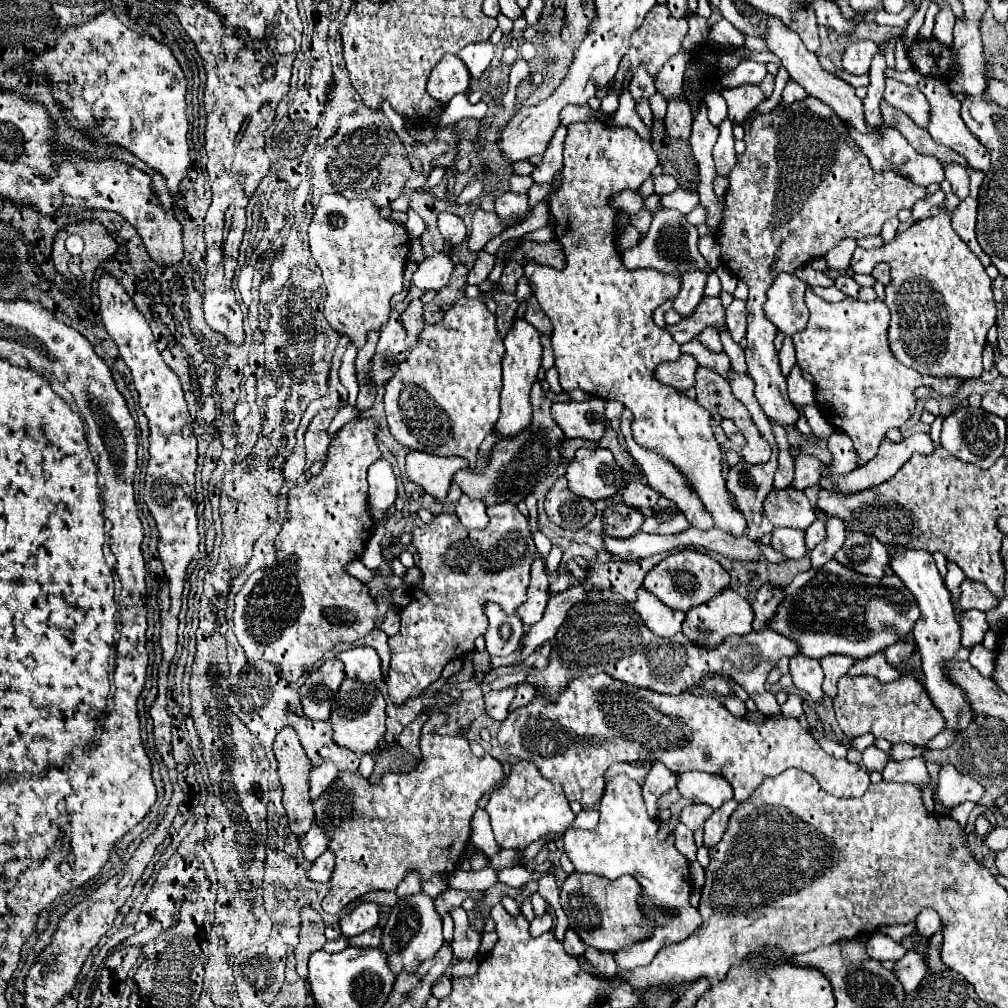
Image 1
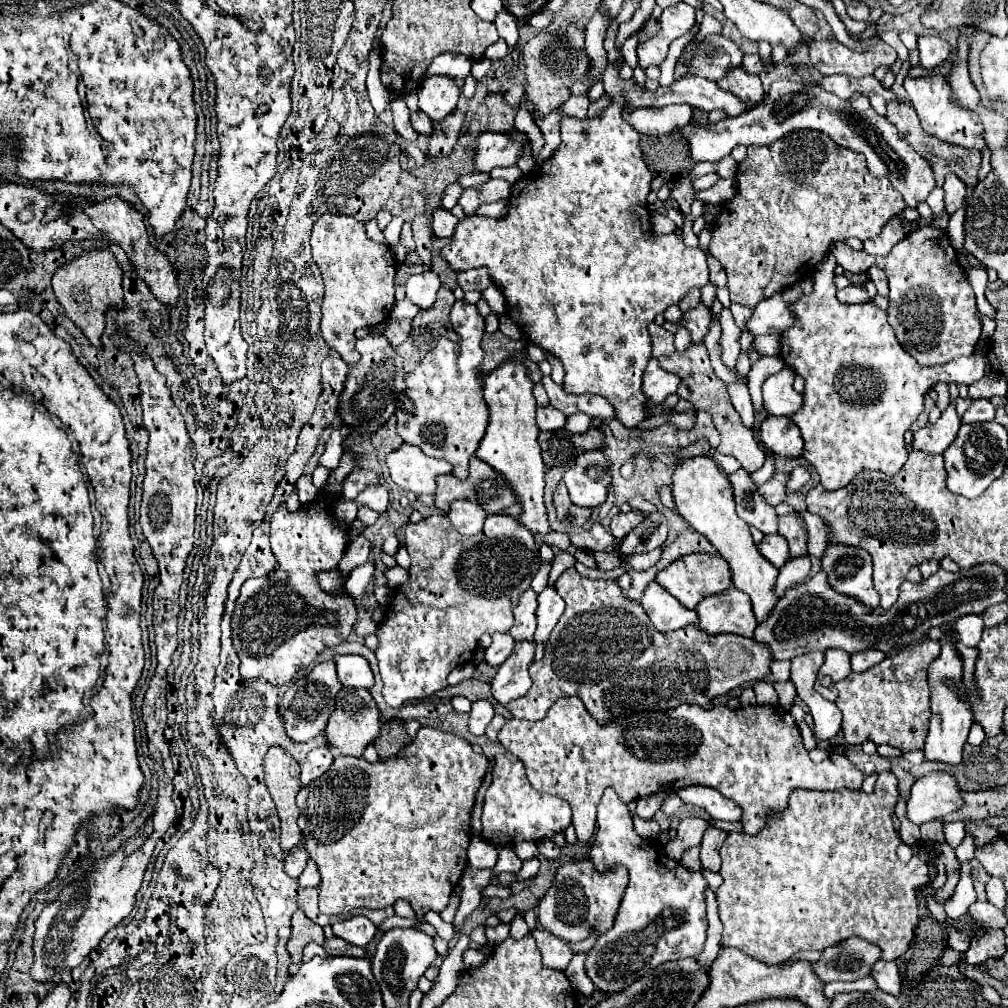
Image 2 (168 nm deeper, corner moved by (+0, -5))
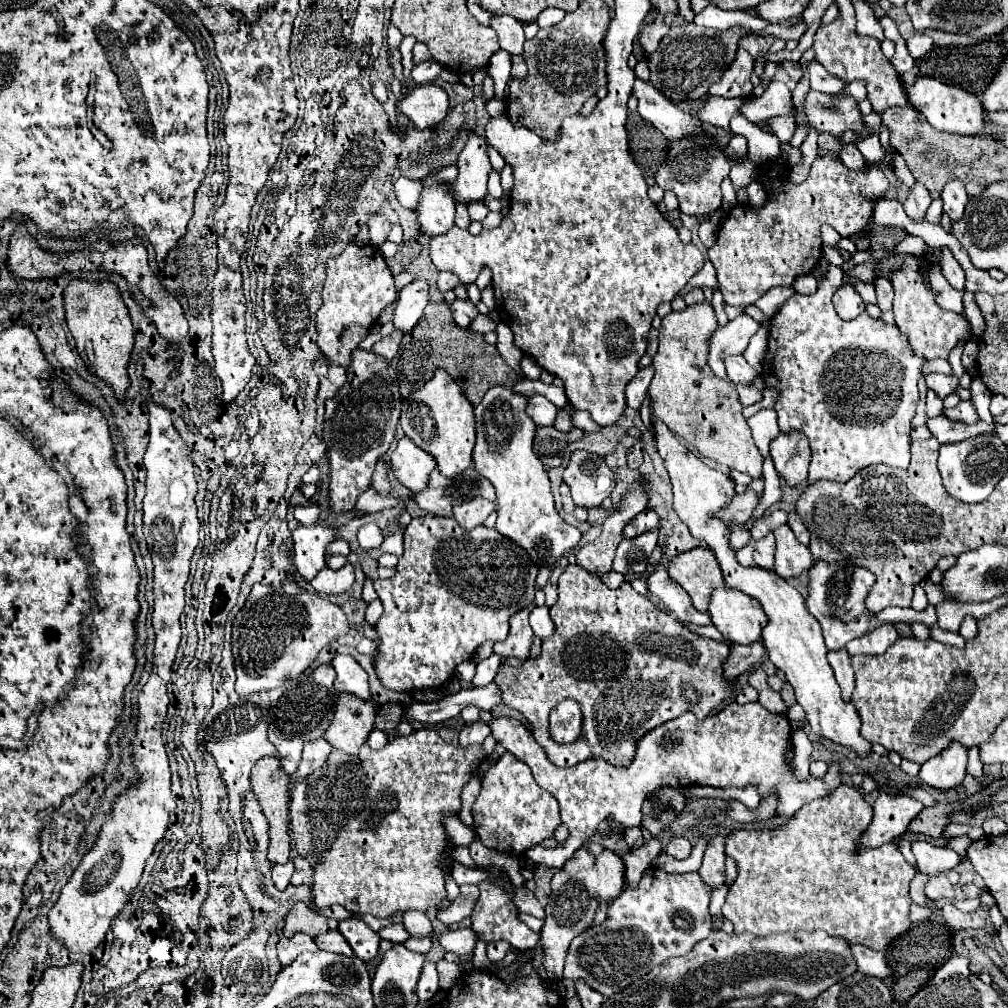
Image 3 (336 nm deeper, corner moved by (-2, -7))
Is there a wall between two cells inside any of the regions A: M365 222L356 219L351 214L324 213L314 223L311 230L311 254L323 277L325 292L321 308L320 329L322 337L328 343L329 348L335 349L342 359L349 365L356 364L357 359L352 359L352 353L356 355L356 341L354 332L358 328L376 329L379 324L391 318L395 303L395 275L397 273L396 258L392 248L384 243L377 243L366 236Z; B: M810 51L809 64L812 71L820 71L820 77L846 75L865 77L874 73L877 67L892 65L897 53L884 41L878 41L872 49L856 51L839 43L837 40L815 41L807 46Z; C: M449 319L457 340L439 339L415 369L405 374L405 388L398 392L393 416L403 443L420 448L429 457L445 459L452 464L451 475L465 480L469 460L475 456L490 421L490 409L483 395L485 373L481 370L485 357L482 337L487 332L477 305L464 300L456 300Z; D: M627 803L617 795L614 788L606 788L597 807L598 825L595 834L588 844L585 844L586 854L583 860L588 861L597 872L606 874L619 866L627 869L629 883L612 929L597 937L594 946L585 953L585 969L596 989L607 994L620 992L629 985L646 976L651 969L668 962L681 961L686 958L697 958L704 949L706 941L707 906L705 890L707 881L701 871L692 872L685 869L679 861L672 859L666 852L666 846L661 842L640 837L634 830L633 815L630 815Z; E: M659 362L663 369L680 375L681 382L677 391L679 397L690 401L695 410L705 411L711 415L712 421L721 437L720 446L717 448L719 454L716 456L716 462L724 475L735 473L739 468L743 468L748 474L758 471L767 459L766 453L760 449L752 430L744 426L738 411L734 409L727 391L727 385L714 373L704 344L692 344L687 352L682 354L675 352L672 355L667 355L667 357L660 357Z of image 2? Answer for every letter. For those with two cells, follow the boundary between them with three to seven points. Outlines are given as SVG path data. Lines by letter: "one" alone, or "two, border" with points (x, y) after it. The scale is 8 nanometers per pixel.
A: one
B: one
C: one
D: one
E: two, border (719, 454), (723, 453), (733, 456), (741, 467)

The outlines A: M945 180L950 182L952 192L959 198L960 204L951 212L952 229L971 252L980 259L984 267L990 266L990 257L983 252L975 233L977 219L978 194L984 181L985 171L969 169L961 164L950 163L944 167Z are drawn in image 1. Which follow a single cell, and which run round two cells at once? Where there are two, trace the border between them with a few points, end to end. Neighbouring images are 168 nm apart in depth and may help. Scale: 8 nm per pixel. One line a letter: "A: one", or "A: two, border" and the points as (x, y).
A: two, border (969, 169), (968, 193), (961, 201)

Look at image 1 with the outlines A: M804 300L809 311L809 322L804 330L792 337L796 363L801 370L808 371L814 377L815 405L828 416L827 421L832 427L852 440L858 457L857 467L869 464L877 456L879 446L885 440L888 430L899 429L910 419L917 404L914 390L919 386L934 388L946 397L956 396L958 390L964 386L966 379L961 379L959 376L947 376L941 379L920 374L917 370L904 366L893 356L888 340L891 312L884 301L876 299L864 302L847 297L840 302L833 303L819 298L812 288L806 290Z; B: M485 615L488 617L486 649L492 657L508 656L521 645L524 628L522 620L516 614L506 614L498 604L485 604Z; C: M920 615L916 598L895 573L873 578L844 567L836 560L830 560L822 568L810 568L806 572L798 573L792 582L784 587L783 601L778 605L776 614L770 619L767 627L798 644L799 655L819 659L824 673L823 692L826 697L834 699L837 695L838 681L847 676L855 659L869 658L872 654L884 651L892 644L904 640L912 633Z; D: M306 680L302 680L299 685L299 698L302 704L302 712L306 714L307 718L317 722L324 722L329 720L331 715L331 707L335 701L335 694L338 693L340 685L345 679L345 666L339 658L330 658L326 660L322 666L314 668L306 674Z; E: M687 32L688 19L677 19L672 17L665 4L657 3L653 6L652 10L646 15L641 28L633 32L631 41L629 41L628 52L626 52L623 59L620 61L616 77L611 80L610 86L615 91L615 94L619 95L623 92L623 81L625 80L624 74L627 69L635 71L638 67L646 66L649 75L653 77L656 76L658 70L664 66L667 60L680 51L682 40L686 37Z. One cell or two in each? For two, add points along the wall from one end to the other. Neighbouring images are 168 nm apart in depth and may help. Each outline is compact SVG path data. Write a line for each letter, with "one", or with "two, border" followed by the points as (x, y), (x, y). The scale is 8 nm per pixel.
A: one
B: one
C: two, border (855, 658), (844, 653), (832, 653), (819, 659)
D: one
E: one

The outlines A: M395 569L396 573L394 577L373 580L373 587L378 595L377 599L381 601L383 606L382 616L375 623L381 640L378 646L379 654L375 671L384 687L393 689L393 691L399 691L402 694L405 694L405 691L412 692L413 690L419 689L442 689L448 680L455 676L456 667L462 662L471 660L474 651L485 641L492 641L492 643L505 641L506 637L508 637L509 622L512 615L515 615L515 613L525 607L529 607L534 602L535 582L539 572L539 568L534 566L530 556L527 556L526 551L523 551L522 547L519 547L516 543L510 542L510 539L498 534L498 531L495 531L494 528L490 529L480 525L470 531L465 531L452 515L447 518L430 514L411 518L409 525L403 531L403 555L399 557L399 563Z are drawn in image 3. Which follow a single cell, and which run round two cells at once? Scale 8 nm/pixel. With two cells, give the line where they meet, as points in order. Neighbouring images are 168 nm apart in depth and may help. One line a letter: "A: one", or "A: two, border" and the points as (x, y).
A: one

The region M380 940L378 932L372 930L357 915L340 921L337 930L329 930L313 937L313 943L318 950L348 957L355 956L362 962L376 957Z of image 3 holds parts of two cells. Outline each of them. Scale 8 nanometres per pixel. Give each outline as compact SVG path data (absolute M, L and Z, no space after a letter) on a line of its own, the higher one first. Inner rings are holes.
M353 915L349 919L340 921L337 930L350 945L354 956L362 962L370 961L376 957L381 938L378 932L372 930L363 919Z
M336 929L326 931L326 933L320 935L315 935L315 937L313 937L313 943L318 947L318 950L338 953L348 957L354 956L354 952L352 952L350 945L348 945L346 939L343 939L343 935Z

